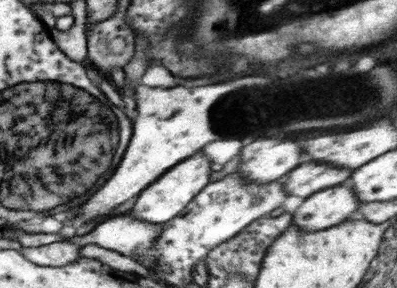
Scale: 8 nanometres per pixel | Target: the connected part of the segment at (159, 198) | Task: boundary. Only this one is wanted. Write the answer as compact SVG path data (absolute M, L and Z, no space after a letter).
M203 152L196 154L180 165L172 167L152 186L148 186L137 198L131 208L132 211L128 212L132 214L132 217L164 225L171 219L177 218L189 206L189 203L205 189L205 186L209 185L210 177L212 177L212 160L209 160Z

